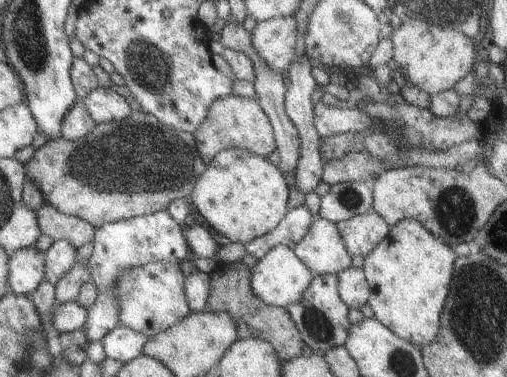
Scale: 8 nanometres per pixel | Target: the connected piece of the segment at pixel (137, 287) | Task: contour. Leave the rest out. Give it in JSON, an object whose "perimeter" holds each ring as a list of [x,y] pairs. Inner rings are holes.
{"perimeter":[[[150,261],[149,263],[143,264],[141,267],[135,265],[127,269],[113,283],[115,303],[119,308],[118,323],[132,330],[144,333],[147,337],[151,337],[175,325],[177,322],[180,322],[180,320],[190,312],[183,295],[182,283],[184,277],[185,275],[180,272],[178,265],[159,263],[156,261]]]}

